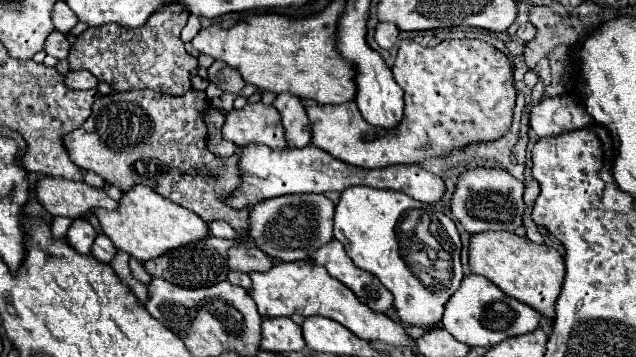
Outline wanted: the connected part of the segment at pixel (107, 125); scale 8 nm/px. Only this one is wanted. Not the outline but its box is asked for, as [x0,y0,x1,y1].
[65,90,253,236]

